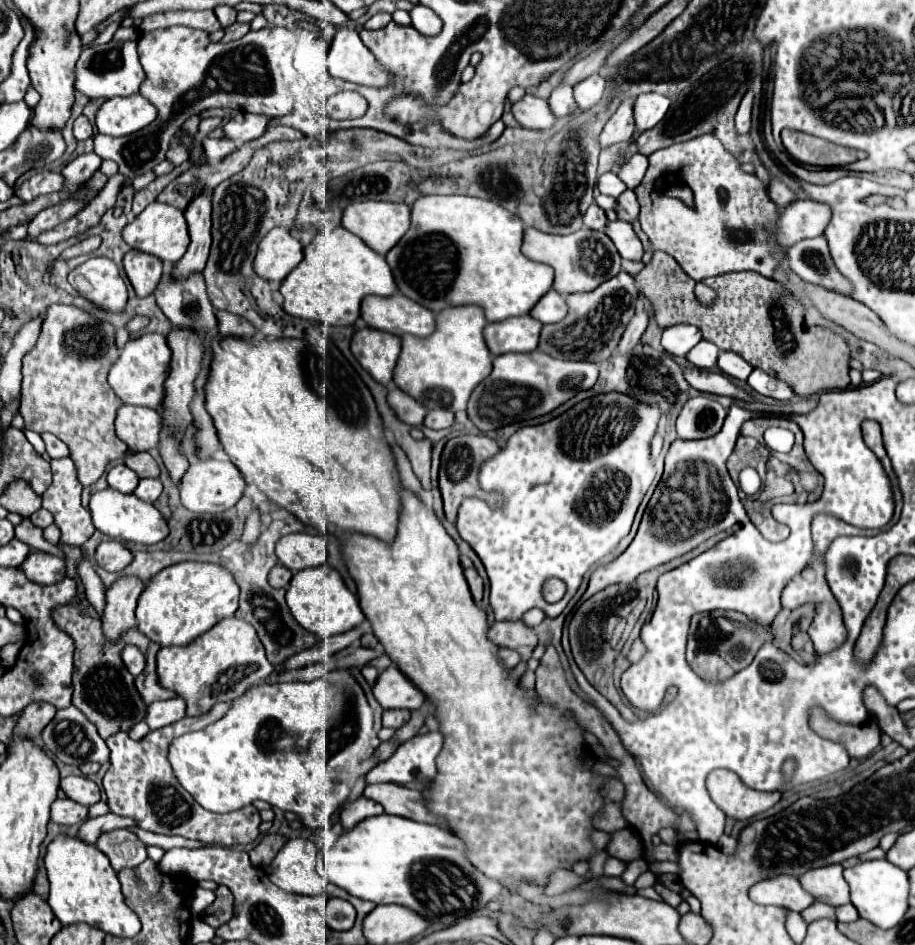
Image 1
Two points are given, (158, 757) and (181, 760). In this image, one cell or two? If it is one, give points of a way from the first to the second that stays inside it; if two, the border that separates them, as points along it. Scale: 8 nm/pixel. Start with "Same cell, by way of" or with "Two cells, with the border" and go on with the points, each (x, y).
Two cells, with the border (217, 719), (201, 730), (181, 735), (169, 747), (169, 765), (171, 765), (177, 781), (194, 797), (194, 800), (202, 808), (206, 809)

